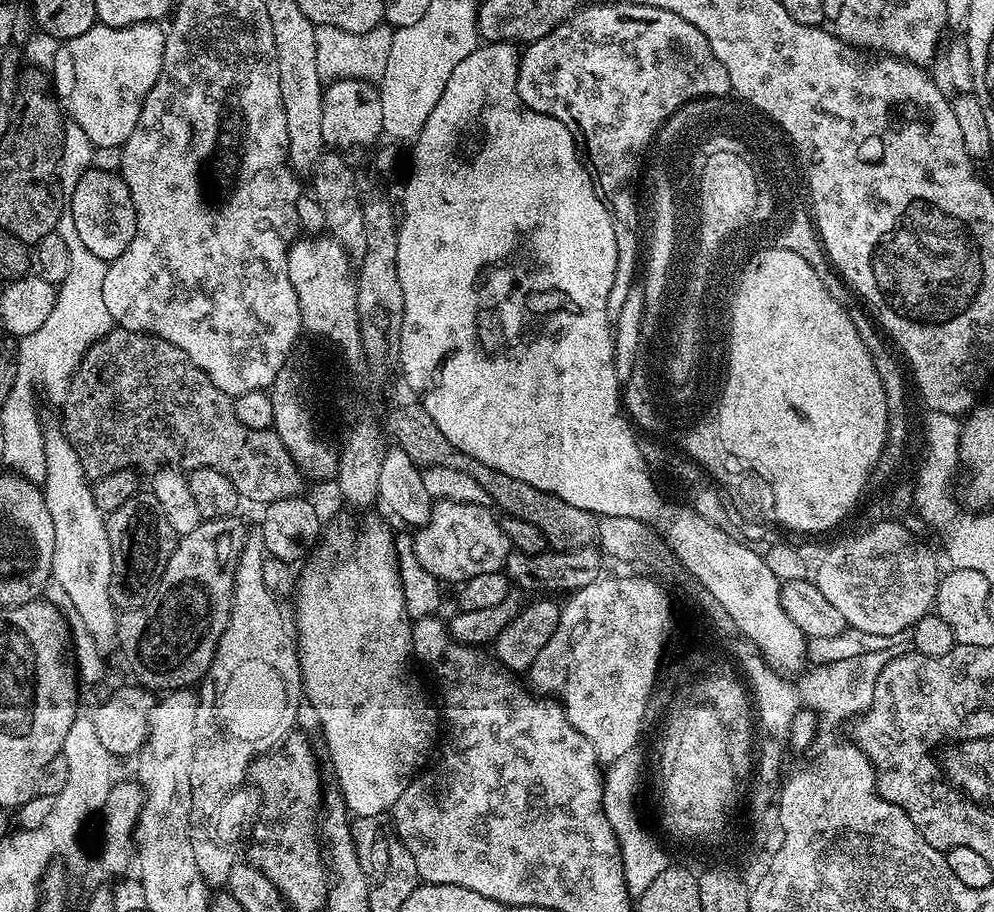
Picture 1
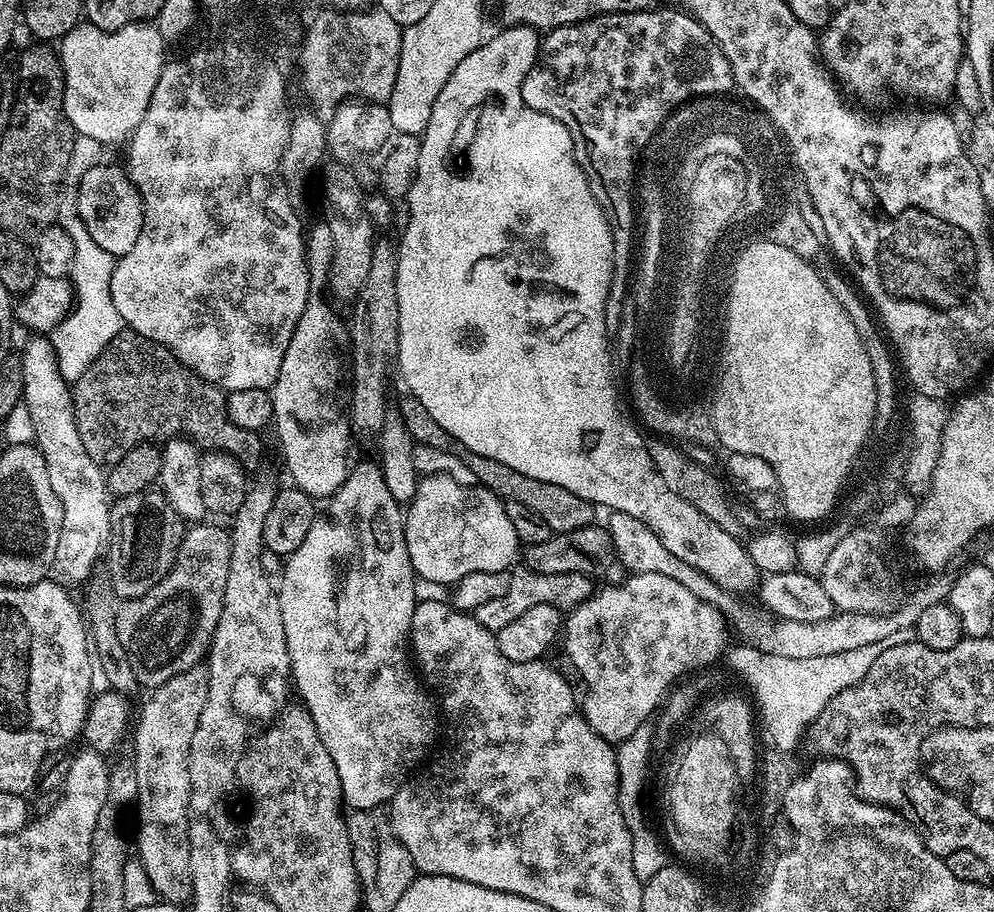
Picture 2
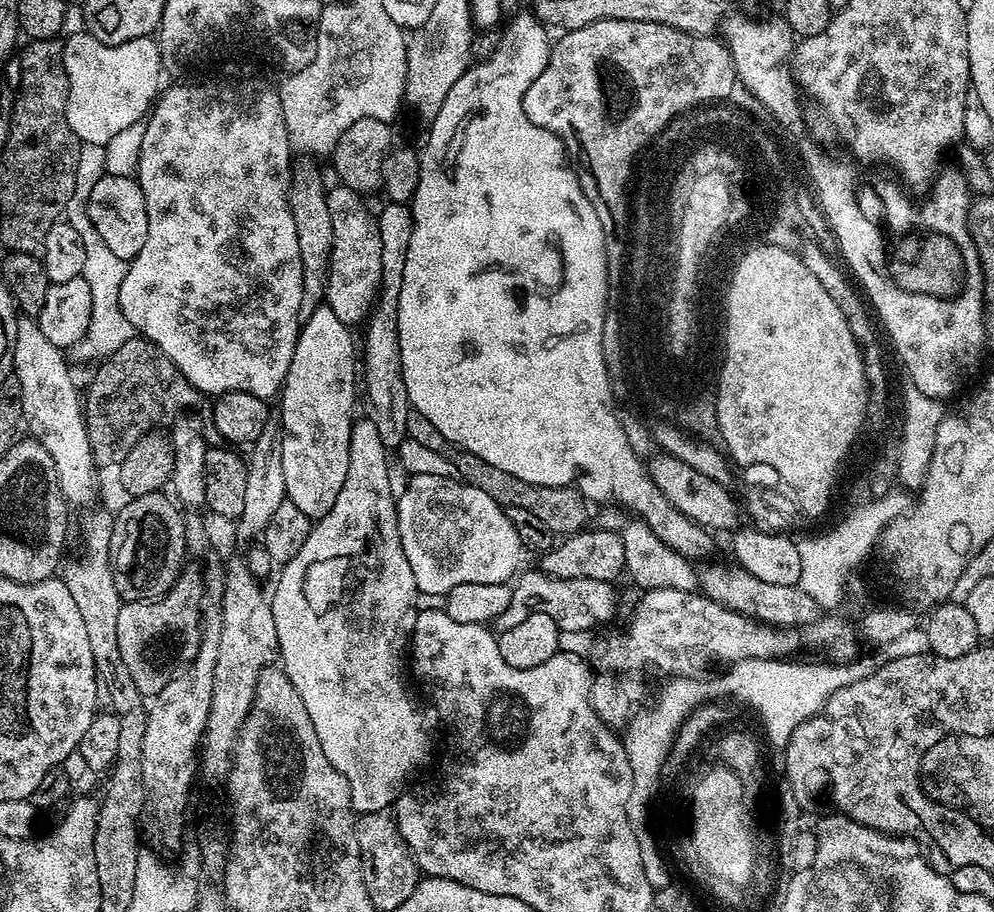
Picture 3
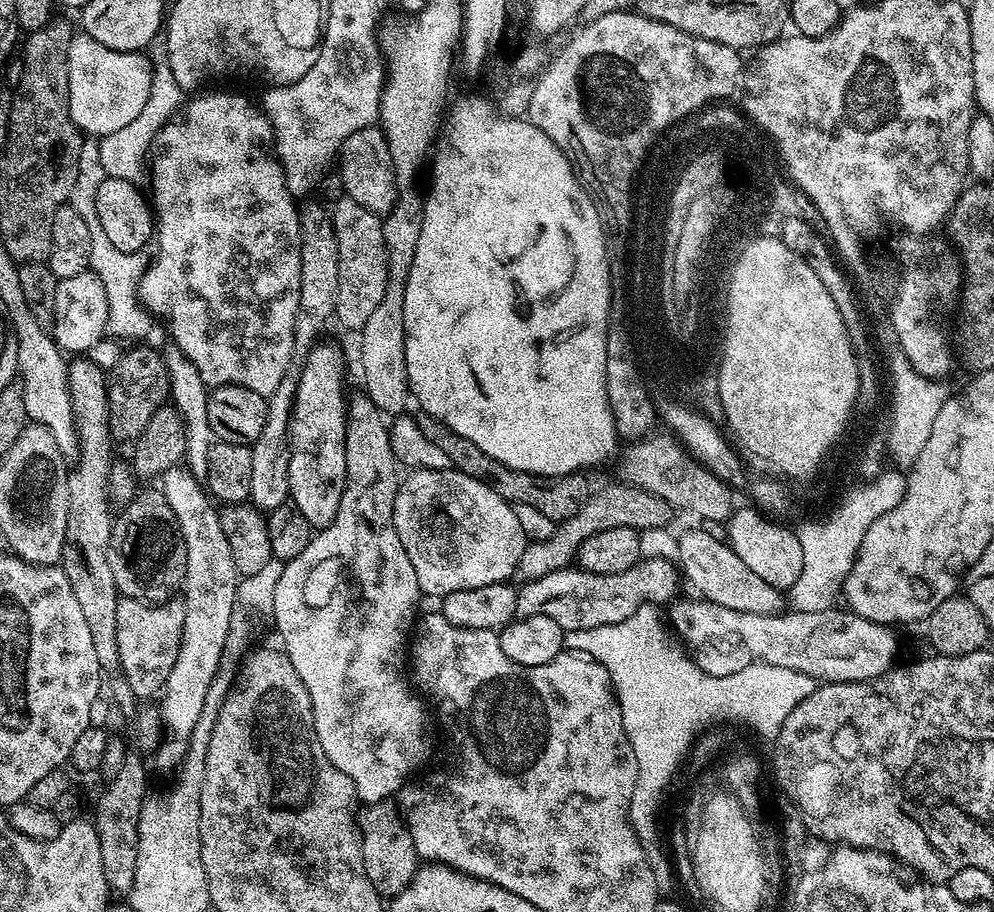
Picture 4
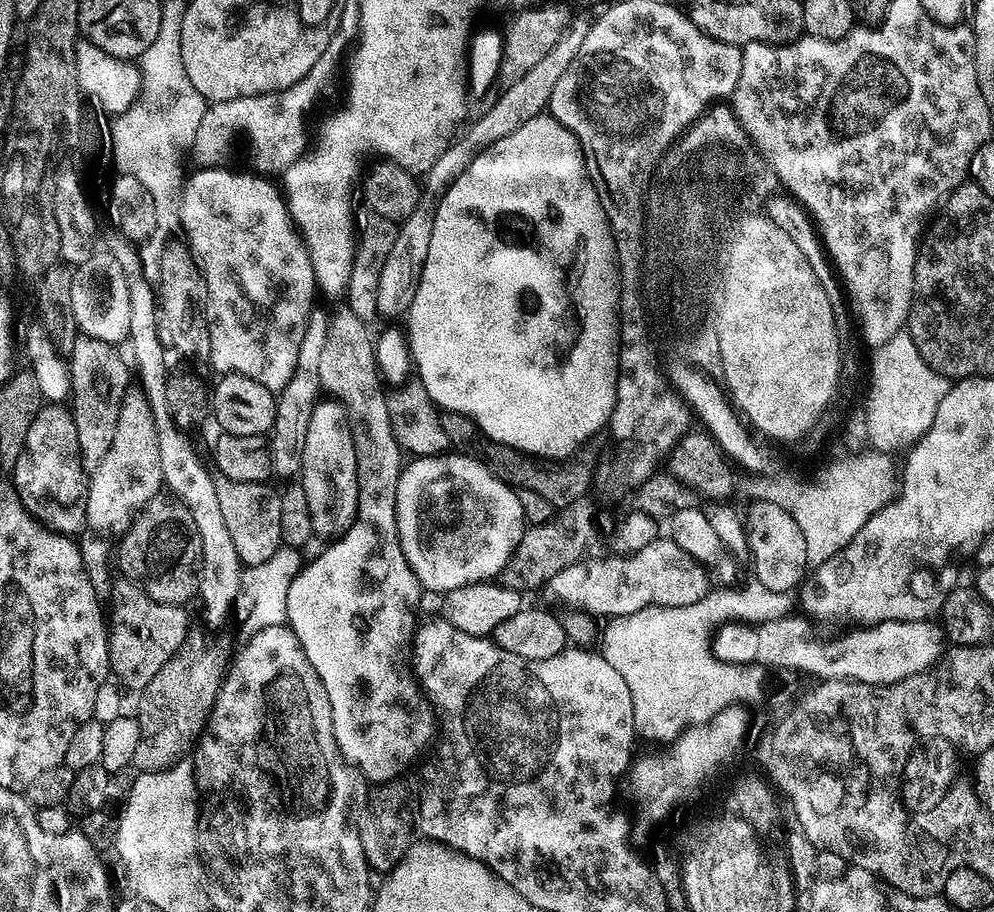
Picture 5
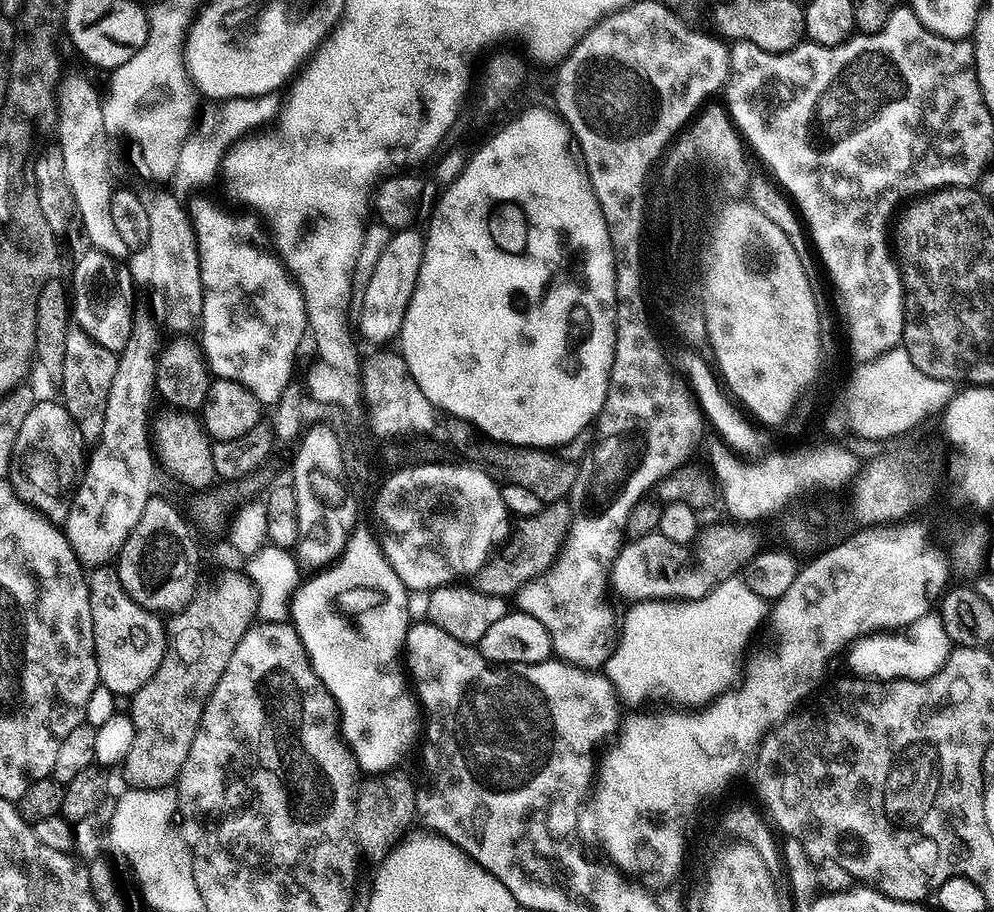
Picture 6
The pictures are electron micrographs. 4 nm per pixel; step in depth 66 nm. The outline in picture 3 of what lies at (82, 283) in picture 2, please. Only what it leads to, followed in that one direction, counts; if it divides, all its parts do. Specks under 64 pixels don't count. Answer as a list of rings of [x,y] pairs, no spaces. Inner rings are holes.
[[[93,233],[92,238],[85,239],[84,242],[86,266],[83,275],[84,280],[90,286],[90,294],[92,295],[92,317],[86,334],[74,346],[74,352],[80,356],[103,358],[114,350],[118,350],[118,346],[122,346],[122,342],[133,339],[134,329],[126,318],[126,314],[122,314],[120,309],[120,287],[122,286],[126,262],[105,246],[99,234]]]

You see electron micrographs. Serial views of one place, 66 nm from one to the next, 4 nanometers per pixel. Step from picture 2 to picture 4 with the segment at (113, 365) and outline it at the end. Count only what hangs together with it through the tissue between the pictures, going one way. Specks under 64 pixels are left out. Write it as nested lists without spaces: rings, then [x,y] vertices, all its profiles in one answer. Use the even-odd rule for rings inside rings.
[[[132,346],[116,360],[112,374],[107,377],[109,400],[109,426],[113,441],[135,441],[150,422],[154,412],[170,400],[167,368],[159,351]]]

